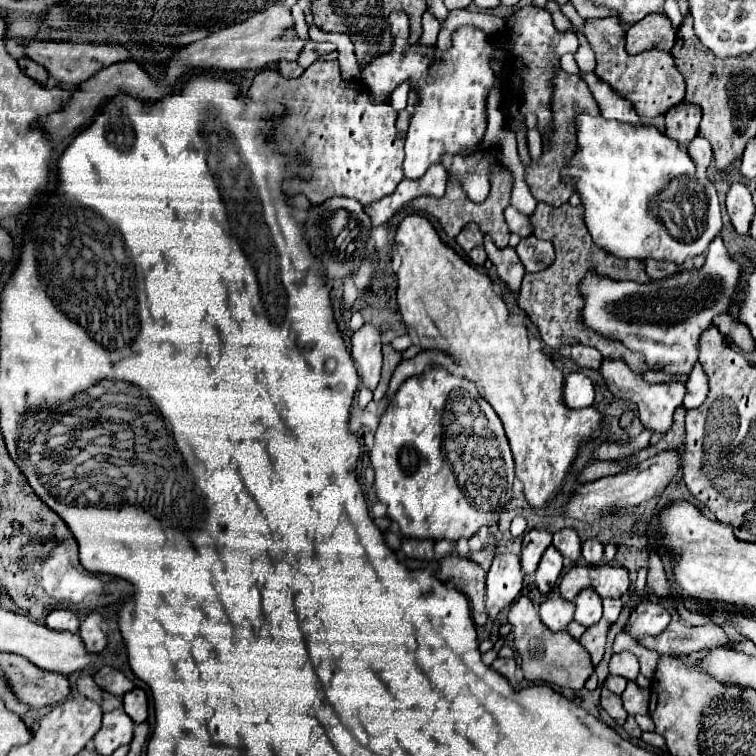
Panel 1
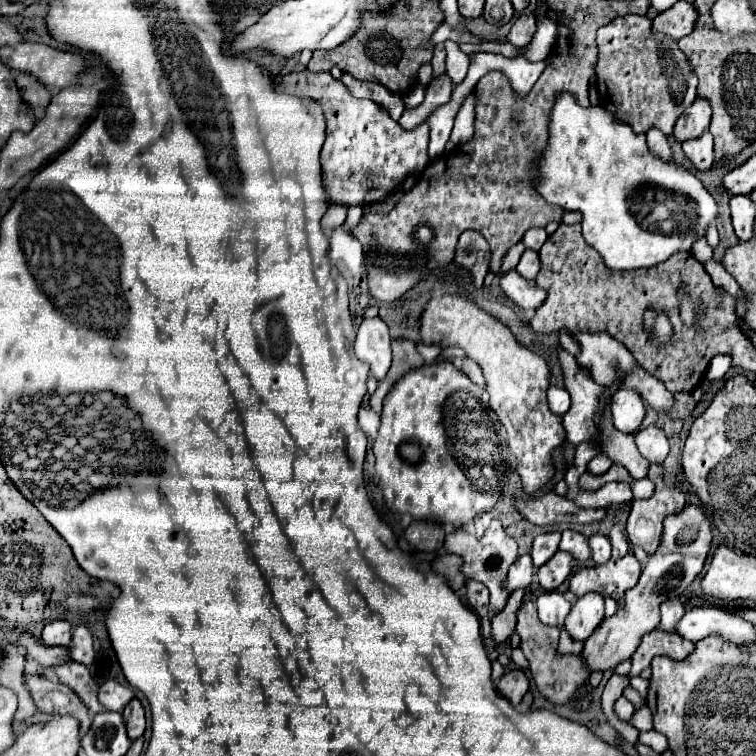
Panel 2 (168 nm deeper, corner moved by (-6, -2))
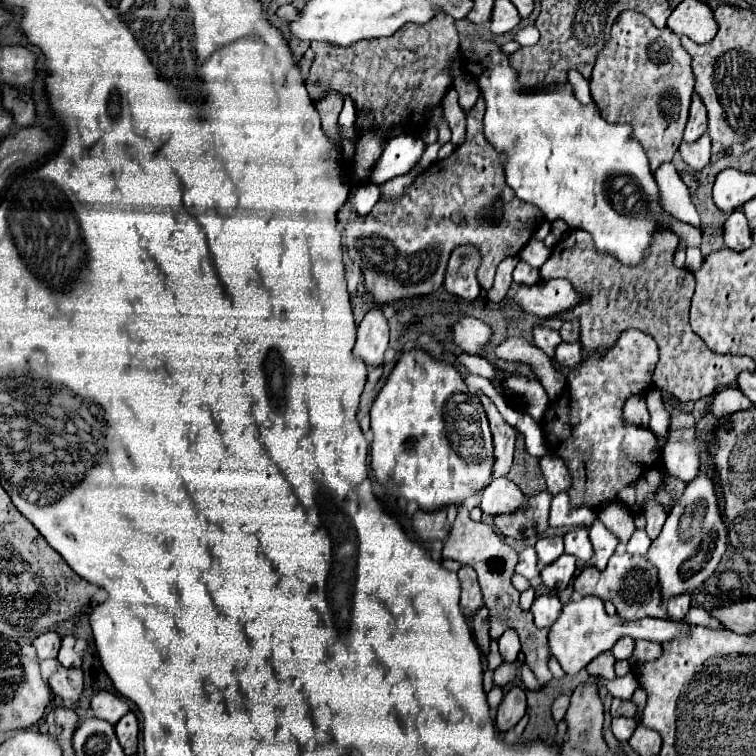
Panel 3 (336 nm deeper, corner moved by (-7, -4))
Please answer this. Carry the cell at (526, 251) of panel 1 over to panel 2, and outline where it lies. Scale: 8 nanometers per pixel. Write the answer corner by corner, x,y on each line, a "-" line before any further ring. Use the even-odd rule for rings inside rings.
525,251
521,255
519,265
515,267
519,271
519,275
523,275
525,279
535,279
535,275
539,273
539,255
535,251

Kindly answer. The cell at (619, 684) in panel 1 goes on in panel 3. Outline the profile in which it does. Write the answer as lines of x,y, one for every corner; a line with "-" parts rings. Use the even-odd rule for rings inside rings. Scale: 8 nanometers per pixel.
614,717
612,719
612,733
616,735
618,741
628,741
630,735
636,729
636,721
628,719
628,717

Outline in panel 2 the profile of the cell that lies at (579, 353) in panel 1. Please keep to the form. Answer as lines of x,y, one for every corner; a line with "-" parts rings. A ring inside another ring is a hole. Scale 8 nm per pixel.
559,331
559,343
561,343
561,347
567,351
567,353
571,353
571,355
577,355
579,353
579,345
572,337
567,335
567,331

